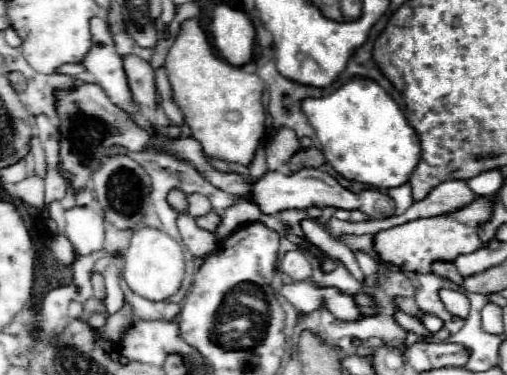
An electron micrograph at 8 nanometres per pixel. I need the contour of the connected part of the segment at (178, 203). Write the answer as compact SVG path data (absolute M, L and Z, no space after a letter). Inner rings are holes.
M171 191L167 195L167 203L177 211L177 213L185 213L187 211L187 199L181 191Z

